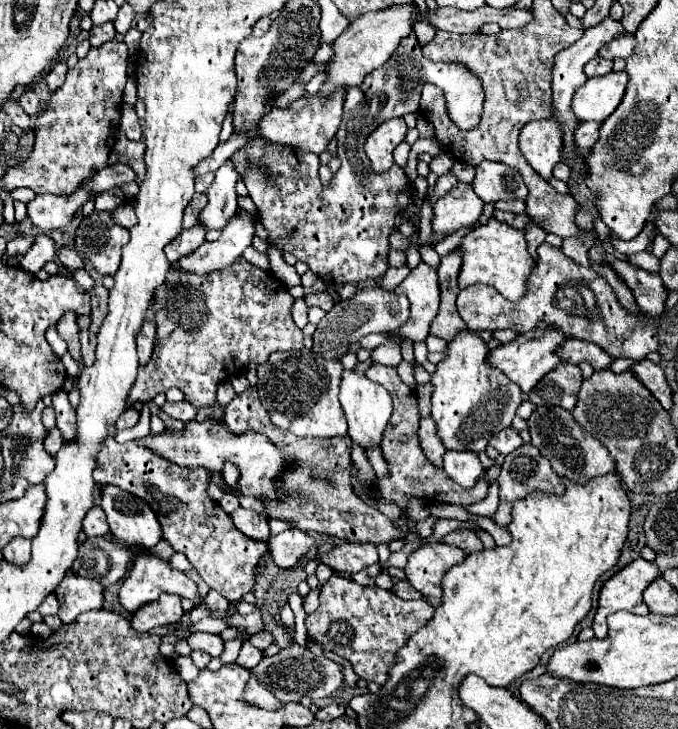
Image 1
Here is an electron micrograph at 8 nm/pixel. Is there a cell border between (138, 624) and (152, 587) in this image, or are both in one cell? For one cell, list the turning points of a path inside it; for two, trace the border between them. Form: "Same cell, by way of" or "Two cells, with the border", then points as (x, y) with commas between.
Two cells, with the border (130, 616), (146, 604), (155, 603), (163, 593), (175, 594), (181, 597)

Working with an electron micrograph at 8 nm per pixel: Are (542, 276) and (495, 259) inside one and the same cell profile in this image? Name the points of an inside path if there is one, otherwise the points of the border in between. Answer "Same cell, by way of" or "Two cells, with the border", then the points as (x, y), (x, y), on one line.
Two cells, with the border (468, 288), (468, 286), (473, 286), (474, 284), (485, 284), (495, 288), (506, 300), (518, 302), (525, 294), (528, 278), (533, 272), (535, 265)

